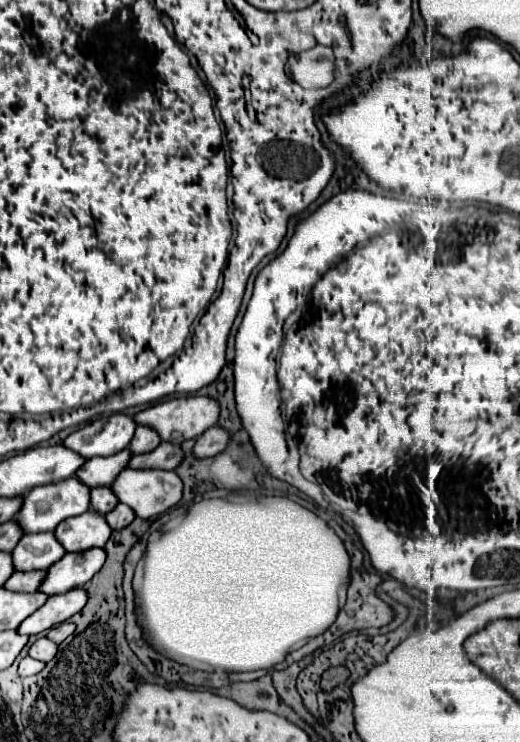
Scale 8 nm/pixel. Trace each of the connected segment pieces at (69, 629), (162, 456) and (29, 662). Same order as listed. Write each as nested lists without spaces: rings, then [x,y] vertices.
[[[64,622],[64,624],[60,624],[60,626],[52,628],[52,630],[48,630],[46,638],[48,638],[48,640],[52,640],[52,642],[56,642],[56,644],[60,644],[60,642],[62,642],[62,640],[66,640],[72,632],[74,632],[74,624]]]
[[[162,442],[156,450],[142,454],[142,456],[132,456],[128,462],[128,468],[134,470],[150,470],[150,468],[160,468],[160,470],[174,470],[182,460],[182,450],[180,446],[166,444]]]
[[[26,656],[26,658],[22,658],[22,662],[20,662],[20,666],[18,666],[18,674],[20,674],[22,678],[24,678],[24,676],[34,676],[34,674],[38,674],[42,668],[44,668],[44,662]]]

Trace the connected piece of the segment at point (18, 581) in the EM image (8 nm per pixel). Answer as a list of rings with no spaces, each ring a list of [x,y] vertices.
[[[14,572],[2,588],[12,592],[34,592],[38,590],[38,584],[44,580],[46,572]]]

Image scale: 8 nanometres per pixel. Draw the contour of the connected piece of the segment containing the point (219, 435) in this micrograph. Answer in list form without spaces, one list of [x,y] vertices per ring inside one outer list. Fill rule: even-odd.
[[[212,426],[202,436],[196,438],[192,452],[196,458],[210,458],[210,456],[216,456],[218,452],[222,452],[226,448],[228,440],[230,440],[230,434],[224,428]]]

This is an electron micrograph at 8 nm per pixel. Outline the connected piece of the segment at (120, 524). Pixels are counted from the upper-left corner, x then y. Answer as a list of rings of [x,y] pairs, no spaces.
[[[118,504],[112,512],[106,514],[106,522],[110,524],[112,530],[122,530],[122,528],[126,528],[134,518],[136,518],[134,512],[132,512],[126,504]]]

